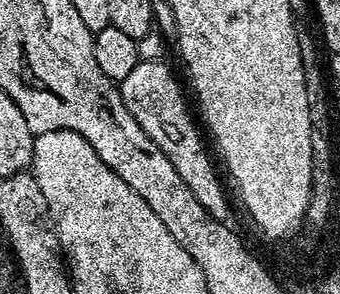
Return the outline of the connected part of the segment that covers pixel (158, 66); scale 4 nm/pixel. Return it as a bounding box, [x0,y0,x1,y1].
[120,60,230,221]

